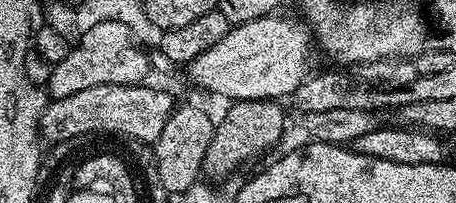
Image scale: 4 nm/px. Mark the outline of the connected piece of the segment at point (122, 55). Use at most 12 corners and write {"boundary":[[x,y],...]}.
{"boundary":[[122,22],[80,34],[46,92],[143,84],[149,53]]}

